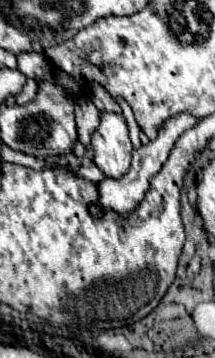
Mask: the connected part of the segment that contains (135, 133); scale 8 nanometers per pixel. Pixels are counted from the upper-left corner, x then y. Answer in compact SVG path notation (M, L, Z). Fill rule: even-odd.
M119 98L117 102L119 102L119 106L123 108L123 116L125 116L125 122L127 122L127 128L129 128L129 138L131 138L133 148L137 150L137 148L141 146L141 140L139 140L139 126L137 126L137 122L135 122L135 118L133 118L133 112L131 112L129 104L127 104L123 98Z

